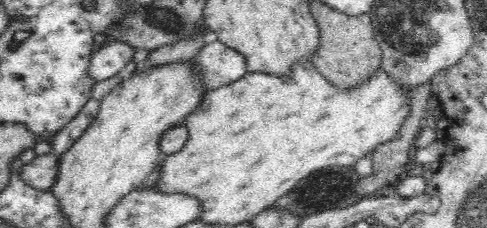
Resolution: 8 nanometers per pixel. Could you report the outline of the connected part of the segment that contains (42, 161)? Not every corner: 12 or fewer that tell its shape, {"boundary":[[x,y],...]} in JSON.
{"boundary":[[52,152],[22,165],[20,180],[38,190],[52,189],[60,169]]}

